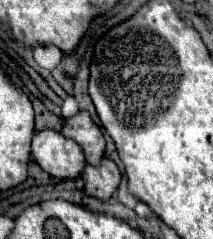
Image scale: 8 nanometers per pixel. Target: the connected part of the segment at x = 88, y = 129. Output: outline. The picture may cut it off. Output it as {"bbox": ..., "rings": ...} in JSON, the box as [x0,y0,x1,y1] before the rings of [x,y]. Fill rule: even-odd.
{"bbox":[62,110,106,166],"rings":[[[80,110],[72,118],[66,118],[64,126],[62,126],[62,134],[80,144],[88,164],[96,166],[100,162],[100,158],[104,156],[104,148],[106,148],[104,134],[92,122],[92,118],[86,110]]]}

